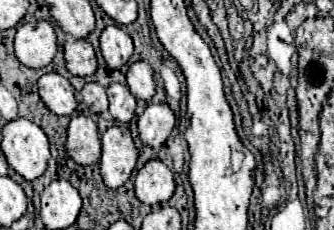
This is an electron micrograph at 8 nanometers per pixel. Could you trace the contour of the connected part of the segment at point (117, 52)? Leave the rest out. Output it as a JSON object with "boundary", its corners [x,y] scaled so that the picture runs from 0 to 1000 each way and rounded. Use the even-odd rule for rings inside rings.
{"boundary":[[[320,109],[302,143],[302,230],[326,291],[368,291],[398,239],[398,178],[356,109]]]}

